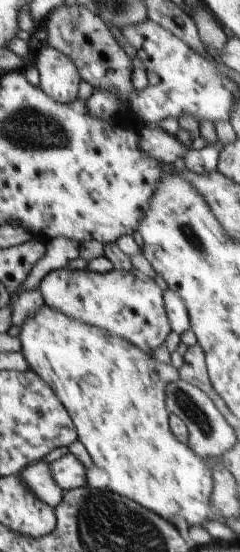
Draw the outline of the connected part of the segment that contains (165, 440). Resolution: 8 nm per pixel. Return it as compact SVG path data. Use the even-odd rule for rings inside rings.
M44 303L34 314L24 319L19 326L17 339L19 353L25 358L28 369L50 387L74 424L80 444L86 448L92 462L108 474L108 490L116 494L126 494L136 504L156 512L166 520L172 520L172 516L178 514L190 526L203 527L206 521L224 523L209 505L209 468L188 446L174 438L168 426L169 412L164 404L164 393L168 383L179 380L176 368L172 368L170 363L158 361L146 351L131 345L125 338L70 318Z

